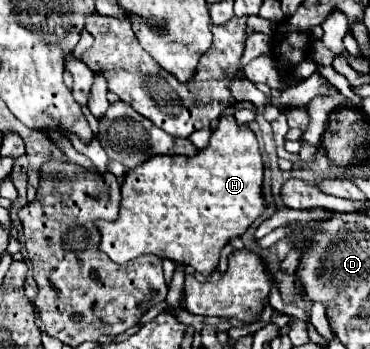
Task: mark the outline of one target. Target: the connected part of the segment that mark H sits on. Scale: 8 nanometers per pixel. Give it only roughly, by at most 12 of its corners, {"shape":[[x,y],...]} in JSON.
{"shape":[[255,132],[125,174],[99,248],[209,276],[263,212]]}

